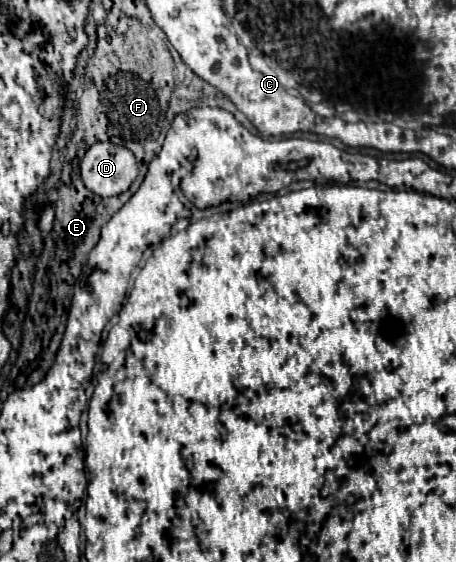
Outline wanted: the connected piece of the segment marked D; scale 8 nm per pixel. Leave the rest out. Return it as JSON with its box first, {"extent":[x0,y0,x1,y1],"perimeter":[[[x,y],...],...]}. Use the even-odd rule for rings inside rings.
{"extent":[80,142,138,196],"perimeter":[[[96,142],[80,162],[84,186],[102,196],[120,196],[138,176],[138,160],[126,148],[112,142]]]}

